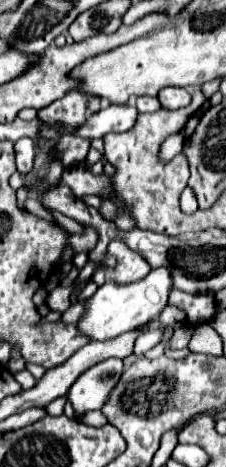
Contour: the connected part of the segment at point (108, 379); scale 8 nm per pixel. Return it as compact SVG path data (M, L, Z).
M91 368L85 370L67 392L67 398L75 410L75 418L81 420L83 414L91 410L101 410L105 406L105 400L109 400L109 392L117 386L119 378L121 374L111 370L103 374L91 374Z

